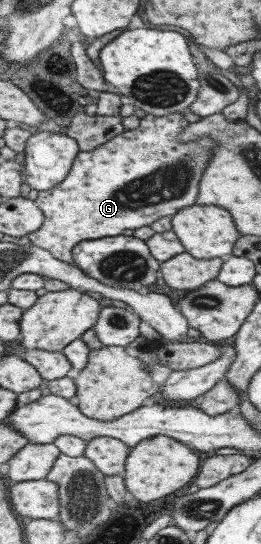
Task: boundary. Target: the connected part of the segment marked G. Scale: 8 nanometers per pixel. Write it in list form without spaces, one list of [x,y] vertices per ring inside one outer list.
[[[180,112],[162,116],[145,114],[135,129],[125,130],[91,151],[78,151],[63,181],[51,189],[38,191],[33,203],[42,211],[43,223],[25,238],[31,245],[47,250],[55,259],[74,264],[71,250],[80,241],[117,236],[125,229],[147,227],[159,217],[171,216],[182,207],[193,205],[197,183],[209,156],[214,152],[216,141],[206,135],[179,143],[177,134],[185,129],[189,119],[183,118]]]

